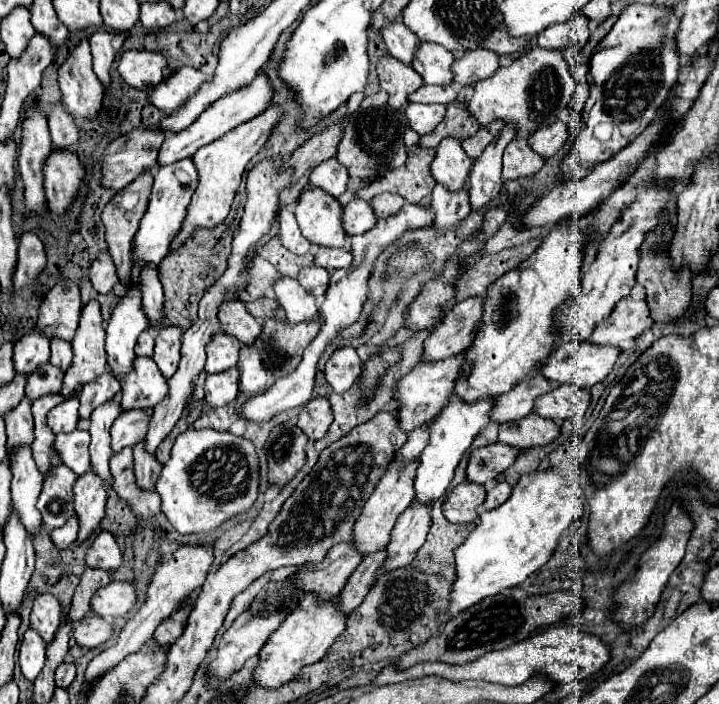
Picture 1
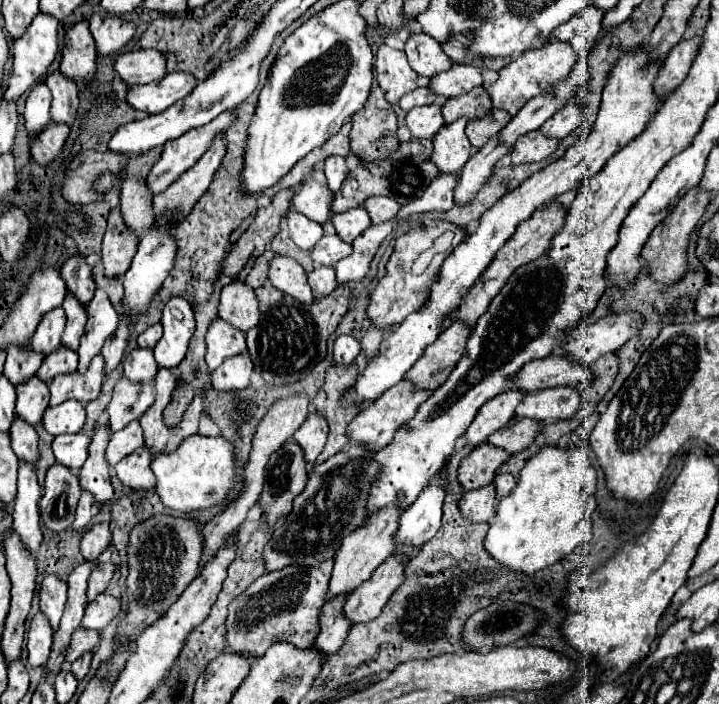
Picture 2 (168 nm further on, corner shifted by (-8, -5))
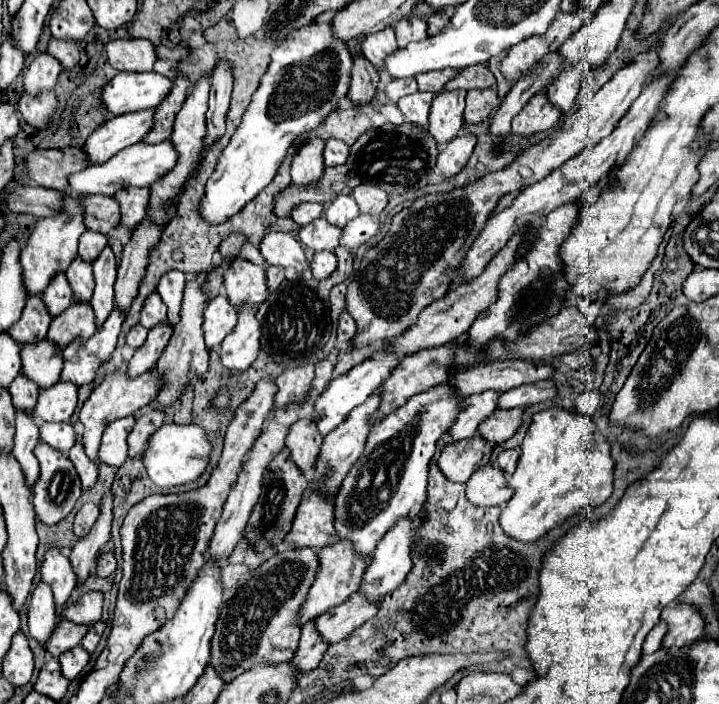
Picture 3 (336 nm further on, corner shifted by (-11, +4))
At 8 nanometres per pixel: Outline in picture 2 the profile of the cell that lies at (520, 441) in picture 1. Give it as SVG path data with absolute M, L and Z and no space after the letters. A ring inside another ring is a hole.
M518 419L504 427L502 431L496 431L488 437L488 443L506 449L508 453L520 453L528 445L534 443L538 433L542 431L540 423L536 419Z

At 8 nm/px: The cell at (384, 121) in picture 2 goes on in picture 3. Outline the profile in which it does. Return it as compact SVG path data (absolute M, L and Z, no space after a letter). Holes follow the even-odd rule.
M355 54L353 62L357 64L351 72L351 86L347 96L359 106L369 102L375 96L375 90L379 86L379 74L377 74L377 68L371 66L367 58L363 58L363 54Z

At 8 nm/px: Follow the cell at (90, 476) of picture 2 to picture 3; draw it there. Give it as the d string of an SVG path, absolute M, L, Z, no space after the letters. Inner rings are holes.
M153 368L149 372L143 372L137 378L131 378L125 370L117 370L117 372L111 372L111 374L105 374L103 382L93 388L91 396L85 400L85 404L83 404L81 412L79 412L79 420L85 426L81 442L83 442L89 458L93 458L99 464L99 460L97 460L99 438L101 438L103 426L107 426L107 422L113 422L115 418L125 418L125 416L135 414L137 410L141 410L143 406L147 406L159 394L159 390L161 390L161 384L159 384L159 372L157 372L157 368Z

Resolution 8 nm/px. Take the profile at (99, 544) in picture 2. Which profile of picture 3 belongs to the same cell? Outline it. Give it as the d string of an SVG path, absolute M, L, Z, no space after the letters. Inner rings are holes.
M85 502L81 506L81 510L77 512L75 516L75 526L73 526L73 532L77 536L85 536L87 530L91 530L91 526L95 524L95 518L99 516L99 506L93 504L93 502Z

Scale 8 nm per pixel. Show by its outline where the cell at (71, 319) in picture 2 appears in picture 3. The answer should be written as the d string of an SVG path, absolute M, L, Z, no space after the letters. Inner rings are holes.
M79 256L73 258L71 266L67 268L67 280L71 282L73 294L75 298L79 298L81 302L87 302L93 294L93 270L91 270L91 262L81 260Z

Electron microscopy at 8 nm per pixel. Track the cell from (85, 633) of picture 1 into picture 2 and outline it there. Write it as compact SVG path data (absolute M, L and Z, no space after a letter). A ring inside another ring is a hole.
M84 627L76 629L74 635L72 635L72 643L70 643L70 647L68 647L66 661L72 663L72 661L78 659L80 655L84 655L84 653L88 653L88 651L94 651L94 649L98 647L98 643L100 643L100 633L98 633L98 631L94 631L94 629L84 629Z

